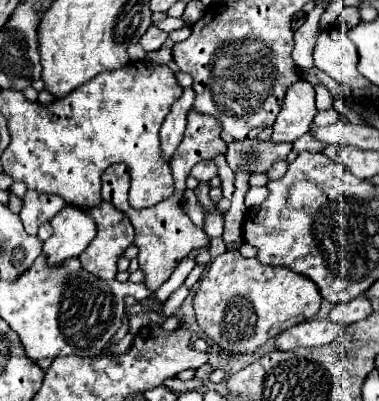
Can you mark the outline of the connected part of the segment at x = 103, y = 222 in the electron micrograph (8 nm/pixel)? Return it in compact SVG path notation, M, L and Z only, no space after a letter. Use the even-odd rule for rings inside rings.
M110 202L90 208L88 214L96 220L98 234L84 250L84 256L80 256L80 262L90 274L102 280L114 280L120 254L134 242L134 226L128 216L116 210Z

